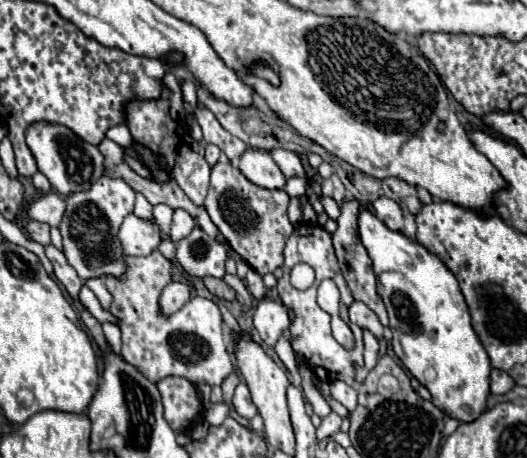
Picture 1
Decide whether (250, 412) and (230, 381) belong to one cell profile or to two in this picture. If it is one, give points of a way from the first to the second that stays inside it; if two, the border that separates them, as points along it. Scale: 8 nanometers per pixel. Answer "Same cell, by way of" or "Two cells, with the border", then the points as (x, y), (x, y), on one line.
Two cells, with the border (232, 408), (232, 398), (234, 397), (234, 392), (238, 384), (241, 384), (242, 380)

